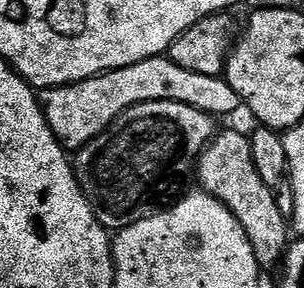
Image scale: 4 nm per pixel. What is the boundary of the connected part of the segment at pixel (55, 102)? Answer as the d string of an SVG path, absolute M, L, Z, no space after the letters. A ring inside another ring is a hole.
M167 57L144 59L118 71L104 72L93 79L46 90L43 106L47 125L55 133L62 147L80 149L103 134L127 109L160 99L186 103L214 117L229 115L236 107L242 106L235 89L231 89L231 85L221 75L191 73L191 69L183 69Z

